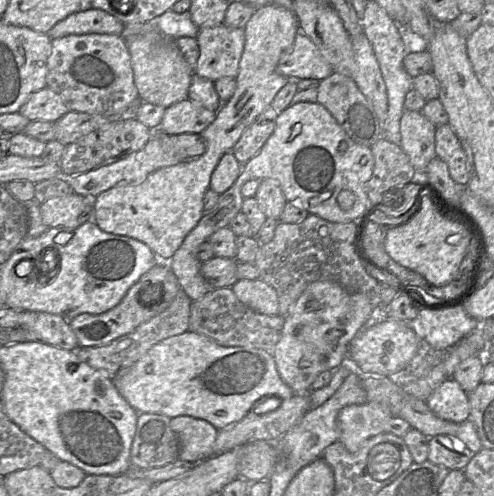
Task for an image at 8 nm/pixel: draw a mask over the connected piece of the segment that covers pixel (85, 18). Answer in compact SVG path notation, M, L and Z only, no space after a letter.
M100 9L73 13L55 24L47 33L52 40L68 35L115 34L121 35L124 24Z

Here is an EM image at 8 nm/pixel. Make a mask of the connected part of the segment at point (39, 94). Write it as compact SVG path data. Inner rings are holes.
M47 86L32 94L21 106L19 114L32 121L55 123L70 110L62 97Z

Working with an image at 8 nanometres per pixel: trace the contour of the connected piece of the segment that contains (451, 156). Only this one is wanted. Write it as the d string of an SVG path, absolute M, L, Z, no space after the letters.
M449 124L436 127L435 152L447 164L451 178L466 186L469 180L466 154Z

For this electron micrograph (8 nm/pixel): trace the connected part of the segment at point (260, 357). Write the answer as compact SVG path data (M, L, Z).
M192 331L155 344L136 363L120 371L112 381L121 396L139 413L156 413L169 418L191 416L209 422L218 431L240 421L268 398L289 399L295 395L281 379L271 352L256 347L222 346Z

